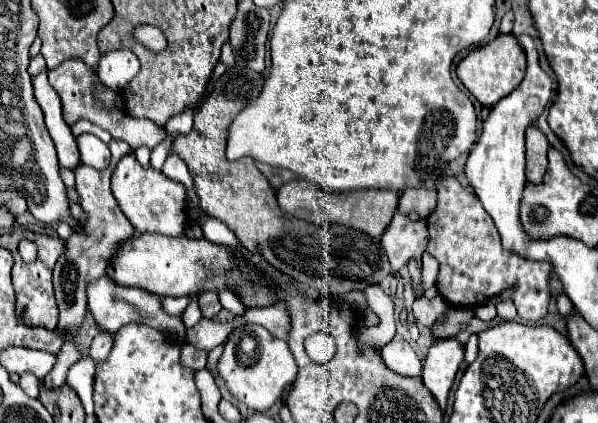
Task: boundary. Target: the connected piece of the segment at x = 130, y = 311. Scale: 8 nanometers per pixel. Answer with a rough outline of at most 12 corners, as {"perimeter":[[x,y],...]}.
{"perimeter":[[102,277],[88,289],[100,331],[126,323],[166,329],[186,343],[180,317],[166,315],[160,297]]}

